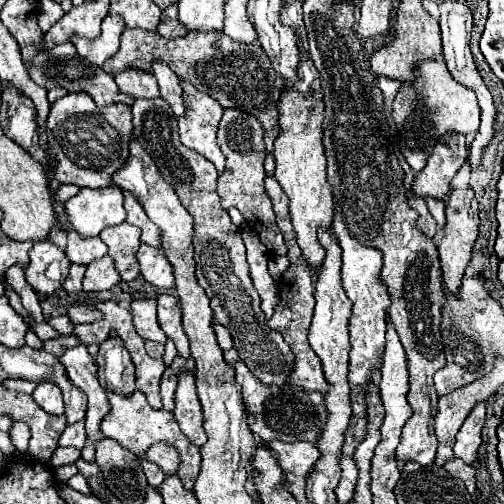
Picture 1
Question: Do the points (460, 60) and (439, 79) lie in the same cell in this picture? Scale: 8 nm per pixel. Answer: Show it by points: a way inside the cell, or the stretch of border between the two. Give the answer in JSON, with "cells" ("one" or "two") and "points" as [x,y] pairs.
{"cells":"two","points":[[444,60],[453,79],[456,79],[459,83],[469,87],[469,89],[476,93],[479,107],[481,107],[481,125],[477,132]]}

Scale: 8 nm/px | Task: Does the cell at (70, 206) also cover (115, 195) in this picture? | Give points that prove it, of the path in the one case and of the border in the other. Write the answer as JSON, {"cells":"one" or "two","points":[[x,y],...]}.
{"cells":"one","points":[[77,211]]}

